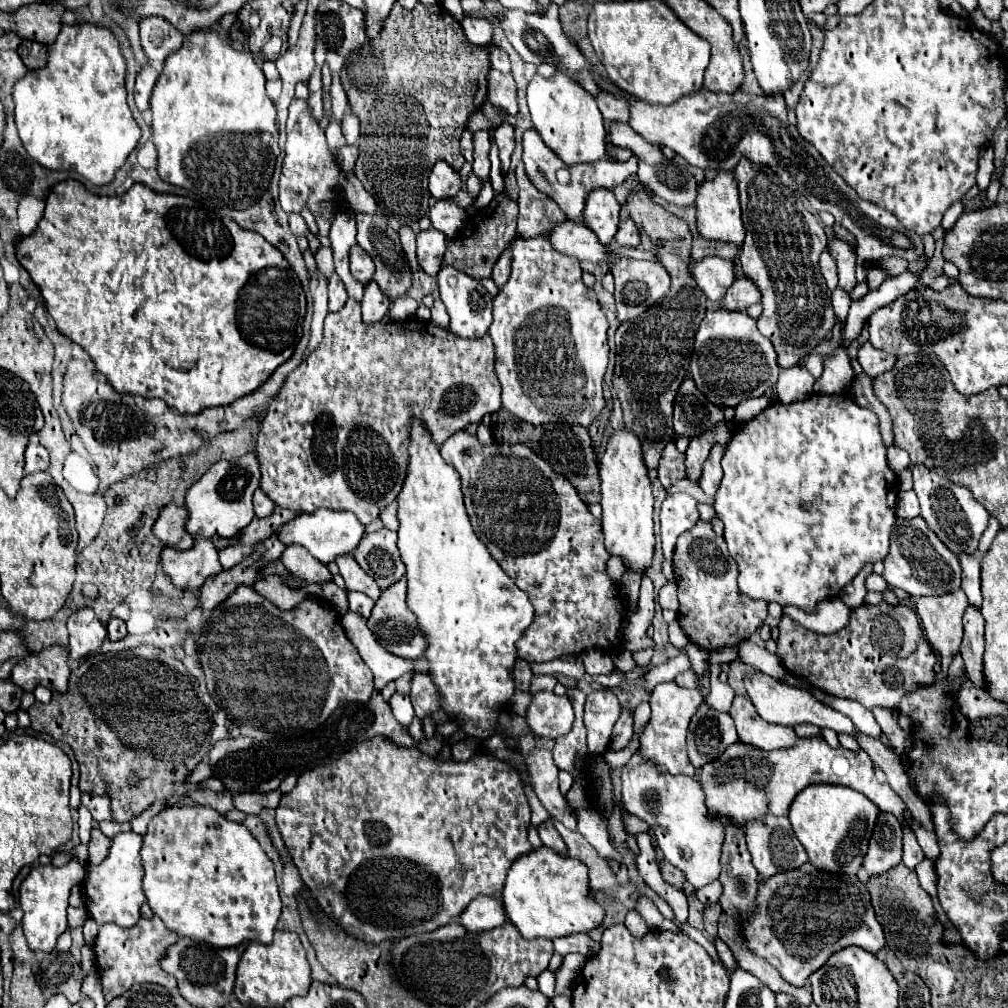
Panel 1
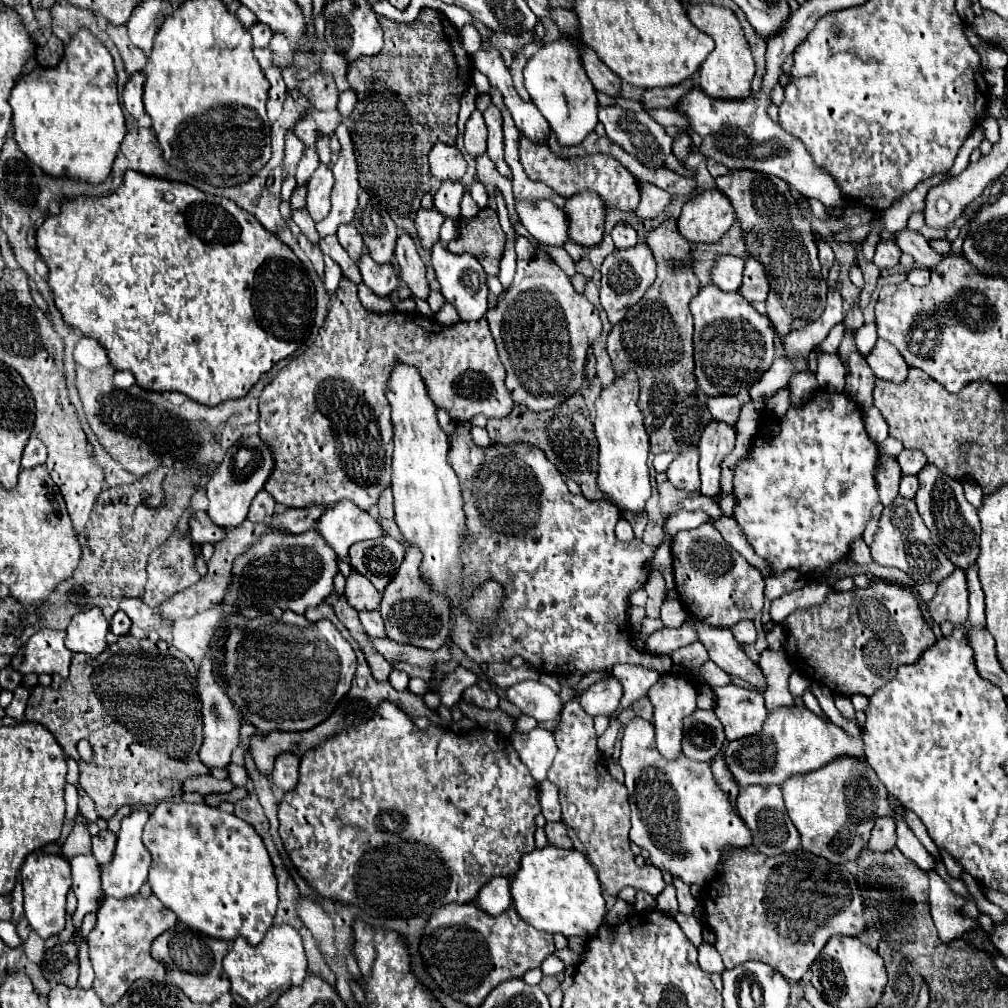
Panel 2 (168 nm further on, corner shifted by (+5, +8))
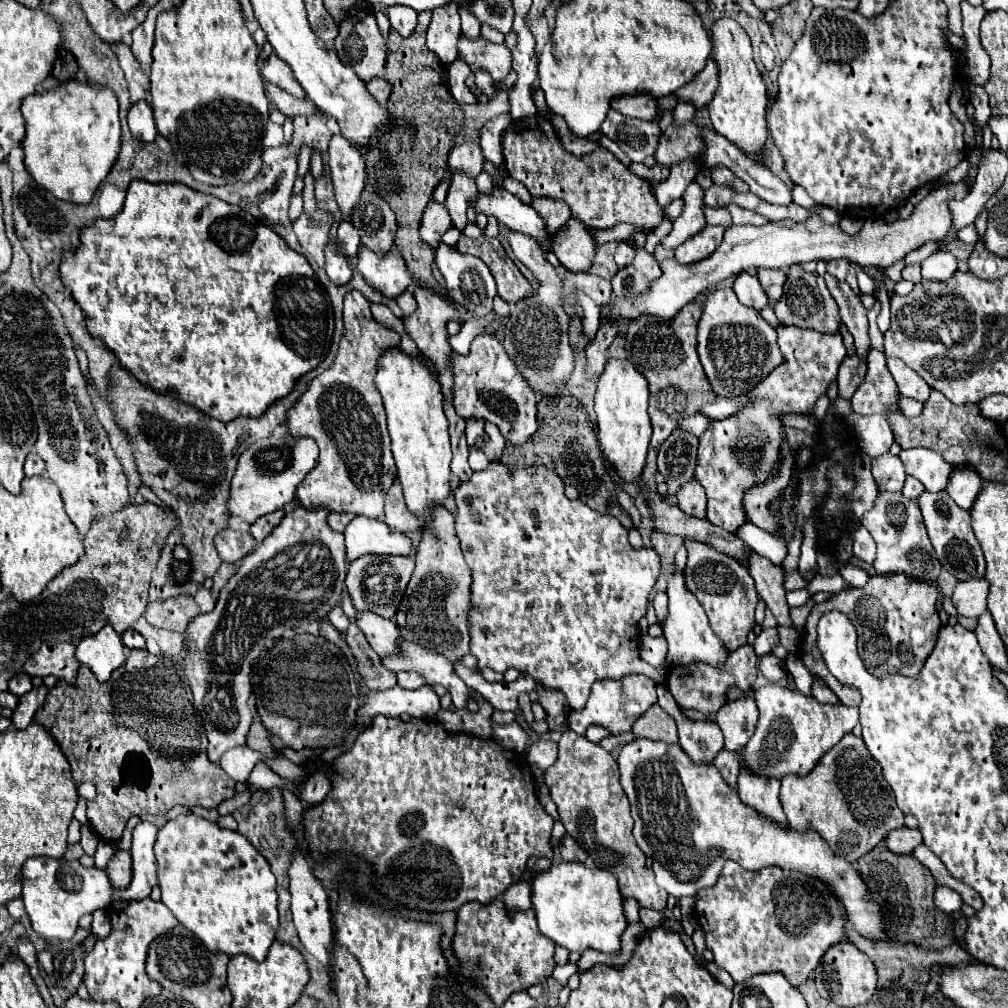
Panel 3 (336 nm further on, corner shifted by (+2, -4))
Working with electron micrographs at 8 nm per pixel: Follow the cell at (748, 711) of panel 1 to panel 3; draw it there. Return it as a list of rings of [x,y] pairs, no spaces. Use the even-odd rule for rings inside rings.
[[[753,690],[745,692],[737,700],[729,700],[715,714],[715,722],[725,736],[725,748],[737,752],[753,736],[757,724],[757,706]]]

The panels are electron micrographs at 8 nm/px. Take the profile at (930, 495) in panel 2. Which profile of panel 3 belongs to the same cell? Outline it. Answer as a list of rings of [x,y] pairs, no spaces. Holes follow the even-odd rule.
[[[923,492],[919,498],[919,508],[923,512],[923,520],[931,538],[931,544],[937,552],[937,558],[943,568],[947,568],[957,580],[971,580],[971,578],[983,578],[985,576],[985,558],[981,552],[981,546],[971,530],[971,518],[967,510],[961,510],[949,494],[943,492]]]

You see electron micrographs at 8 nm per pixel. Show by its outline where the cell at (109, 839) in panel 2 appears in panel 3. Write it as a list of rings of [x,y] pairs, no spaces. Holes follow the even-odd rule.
[[[119,850],[109,866],[107,866],[107,874],[109,878],[113,880],[113,886],[115,888],[127,888],[129,882],[131,882],[131,876],[133,876],[133,868],[131,868],[131,854],[125,852],[125,850]]]

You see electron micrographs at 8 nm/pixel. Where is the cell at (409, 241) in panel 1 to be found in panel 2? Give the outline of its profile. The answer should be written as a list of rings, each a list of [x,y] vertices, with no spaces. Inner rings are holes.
[[[400,234],[396,244],[396,262],[402,268],[400,278],[408,282],[412,296],[416,298],[428,298],[430,286],[426,282],[426,266],[418,254],[416,240],[410,234]]]

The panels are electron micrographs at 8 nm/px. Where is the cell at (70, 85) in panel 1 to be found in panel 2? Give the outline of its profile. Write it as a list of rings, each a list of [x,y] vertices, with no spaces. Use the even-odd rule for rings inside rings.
[[[80,28],[64,50],[66,66],[34,70],[20,78],[10,94],[14,138],[20,150],[46,174],[68,174],[100,184],[108,178],[118,148],[126,136],[126,120],[118,102],[116,70],[104,44]]]

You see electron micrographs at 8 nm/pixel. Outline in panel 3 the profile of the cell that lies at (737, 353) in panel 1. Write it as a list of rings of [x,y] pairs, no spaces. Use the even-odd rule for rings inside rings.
[[[717,288],[707,294],[699,320],[699,360],[717,396],[735,398],[757,386],[775,366],[783,362],[775,328],[763,316],[743,306],[731,288]]]

